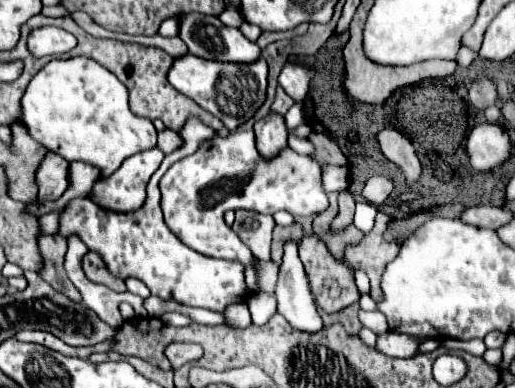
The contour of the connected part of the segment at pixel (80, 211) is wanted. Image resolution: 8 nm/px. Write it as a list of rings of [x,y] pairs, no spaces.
[[[189,118],[183,126],[183,132],[187,132],[187,138],[183,138],[181,148],[173,150],[169,156],[165,156],[159,170],[151,176],[147,186],[147,200],[145,204],[129,214],[121,212],[109,212],[99,208],[89,198],[77,198],[71,200],[63,214],[61,214],[61,230],[59,234],[79,234],[81,240],[87,244],[89,250],[95,250],[103,256],[107,268],[111,274],[119,278],[139,278],[147,284],[153,296],[159,296],[163,300],[177,300],[177,304],[183,306],[195,306],[195,308],[209,308],[223,312],[231,304],[245,304],[249,298],[249,290],[245,284],[245,266],[235,260],[219,260],[211,256],[203,256],[189,246],[185,246],[165,224],[163,212],[161,212],[161,194],[159,194],[159,180],[163,174],[181,158],[193,154],[199,144],[207,138],[213,138],[217,132],[199,122],[199,118]]]

